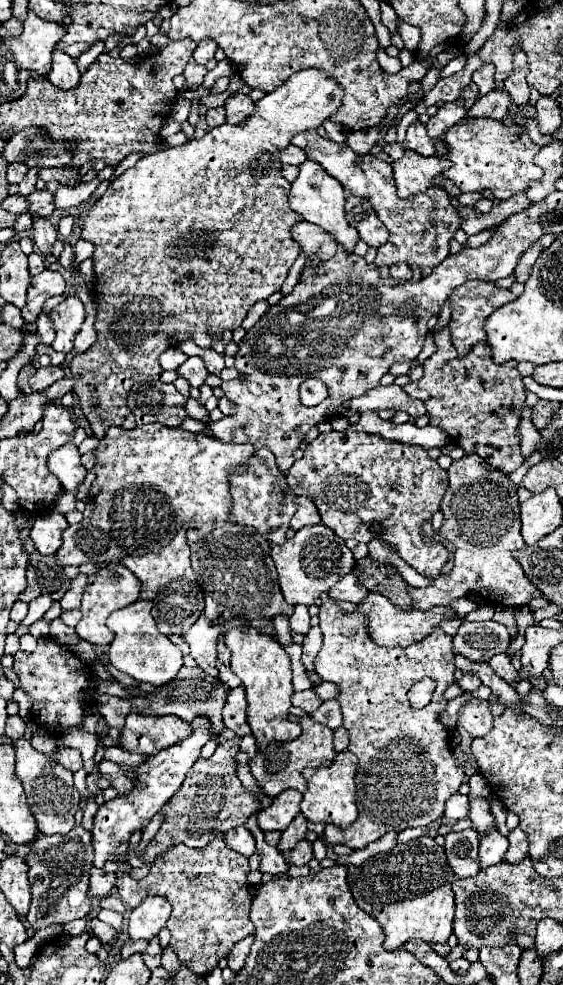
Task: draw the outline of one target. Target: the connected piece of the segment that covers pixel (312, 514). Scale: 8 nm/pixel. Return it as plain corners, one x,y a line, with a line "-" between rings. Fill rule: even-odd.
297,496
295,504
297,504
297,512
291,518
291,528
293,530
299,530
299,528
303,528
307,524
319,524
321,522
319,512
317,512
317,508
315,508
315,504
313,504
311,498

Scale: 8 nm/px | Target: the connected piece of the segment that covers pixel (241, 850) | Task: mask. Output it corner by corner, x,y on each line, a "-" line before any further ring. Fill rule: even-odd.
239,826
239,828
231,828
227,834
225,834
225,844
227,848
235,850
237,854
243,854
243,856
251,856
255,852
255,840
251,836
251,832
245,828
245,826

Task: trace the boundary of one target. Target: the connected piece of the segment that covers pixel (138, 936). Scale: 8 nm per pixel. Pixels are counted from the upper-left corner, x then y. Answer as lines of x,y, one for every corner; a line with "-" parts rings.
151,896
131,910
127,932
131,940
151,940
165,928
171,914
171,904
161,896

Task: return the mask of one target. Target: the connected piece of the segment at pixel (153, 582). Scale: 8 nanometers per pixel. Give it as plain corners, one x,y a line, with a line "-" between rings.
186,529
181,532
159,552
145,554
145,556
129,556
123,558
121,564
129,568
139,580
141,580
141,596
151,598
153,602
153,618
157,622
157,628
161,634
183,634
187,628
191,628
197,618
203,612
205,600
203,600
203,588
197,580
197,574
191,568
189,560
189,544
186,538

